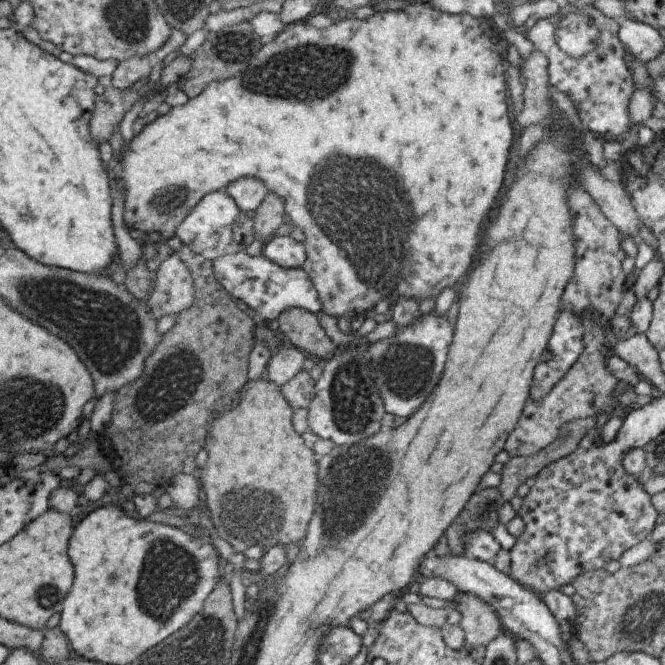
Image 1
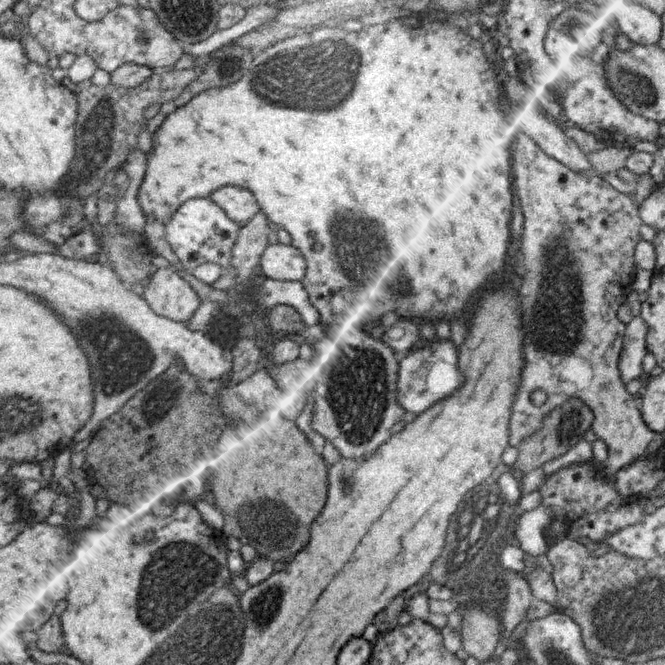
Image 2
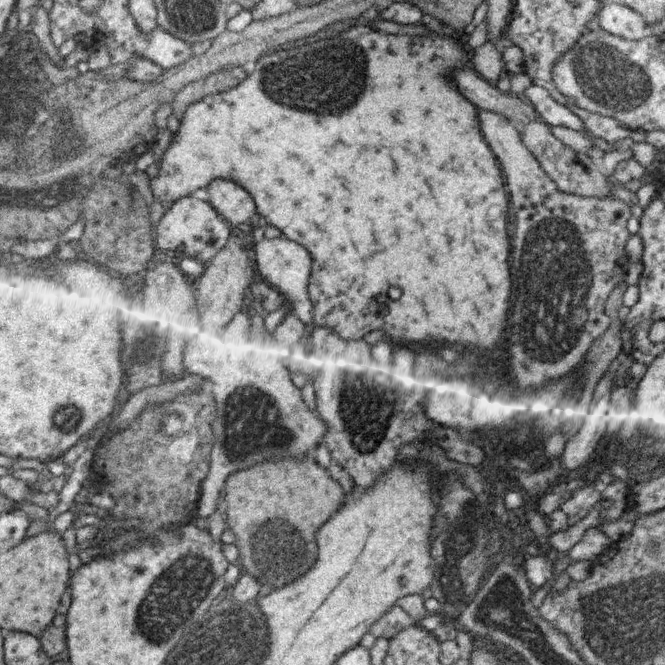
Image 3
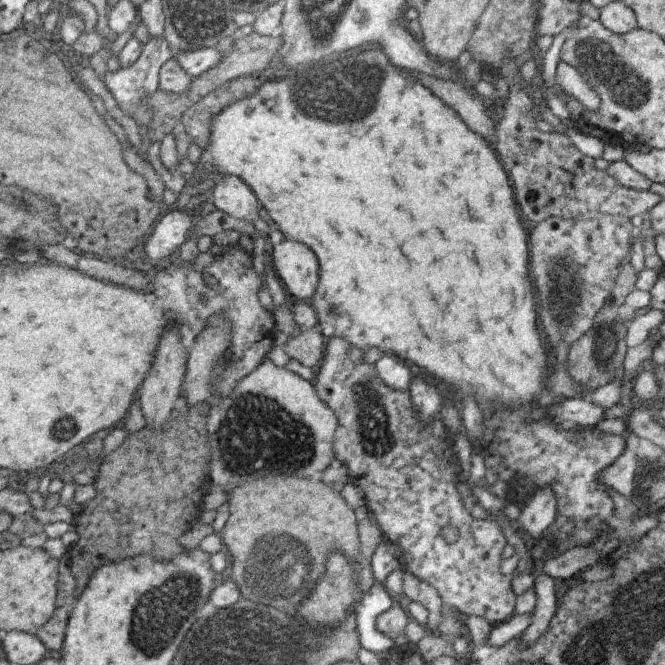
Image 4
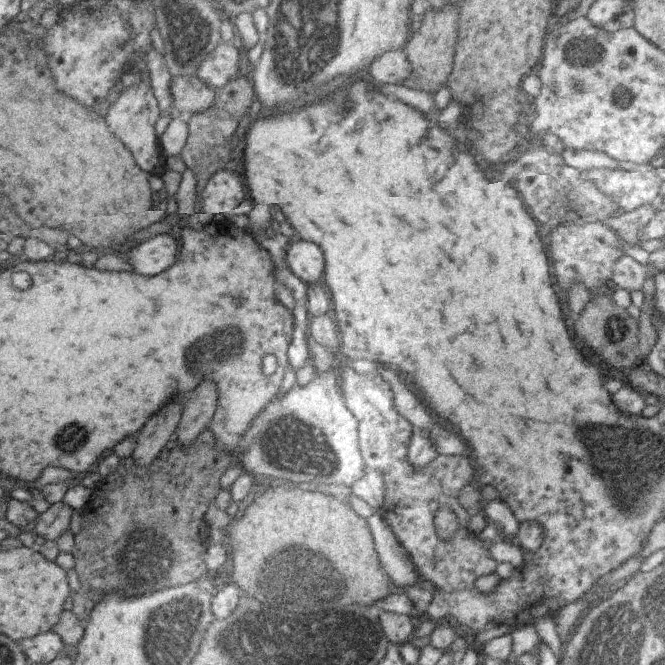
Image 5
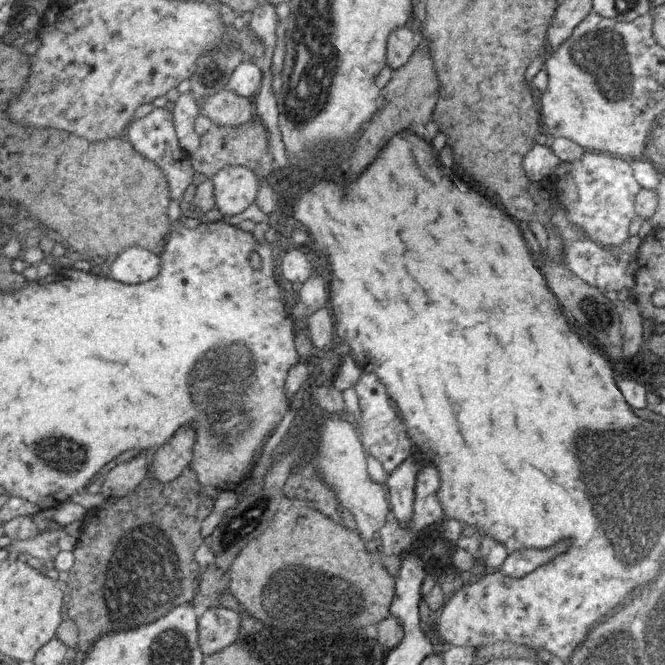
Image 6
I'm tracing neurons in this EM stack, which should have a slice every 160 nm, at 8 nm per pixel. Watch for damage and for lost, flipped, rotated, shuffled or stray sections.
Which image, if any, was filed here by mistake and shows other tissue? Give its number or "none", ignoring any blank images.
none

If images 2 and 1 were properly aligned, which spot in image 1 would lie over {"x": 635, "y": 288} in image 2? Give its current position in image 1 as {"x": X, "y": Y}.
{"x": 631, "y": 292}

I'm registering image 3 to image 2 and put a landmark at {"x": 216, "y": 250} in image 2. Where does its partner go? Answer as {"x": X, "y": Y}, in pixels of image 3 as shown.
{"x": 213, "y": 245}

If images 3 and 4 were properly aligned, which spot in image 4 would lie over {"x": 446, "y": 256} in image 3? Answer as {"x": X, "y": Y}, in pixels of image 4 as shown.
{"x": 453, "y": 257}

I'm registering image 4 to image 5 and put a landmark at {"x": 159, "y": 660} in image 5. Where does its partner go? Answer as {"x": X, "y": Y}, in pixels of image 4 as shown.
{"x": 150, "y": 661}

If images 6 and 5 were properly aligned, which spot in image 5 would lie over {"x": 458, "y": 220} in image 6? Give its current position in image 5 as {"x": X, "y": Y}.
{"x": 462, "y": 213}

